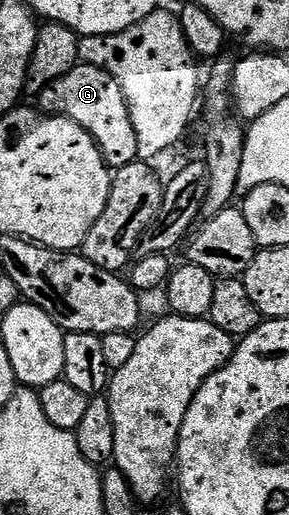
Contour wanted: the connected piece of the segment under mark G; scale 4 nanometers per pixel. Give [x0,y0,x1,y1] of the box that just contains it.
[37,62,139,169]

